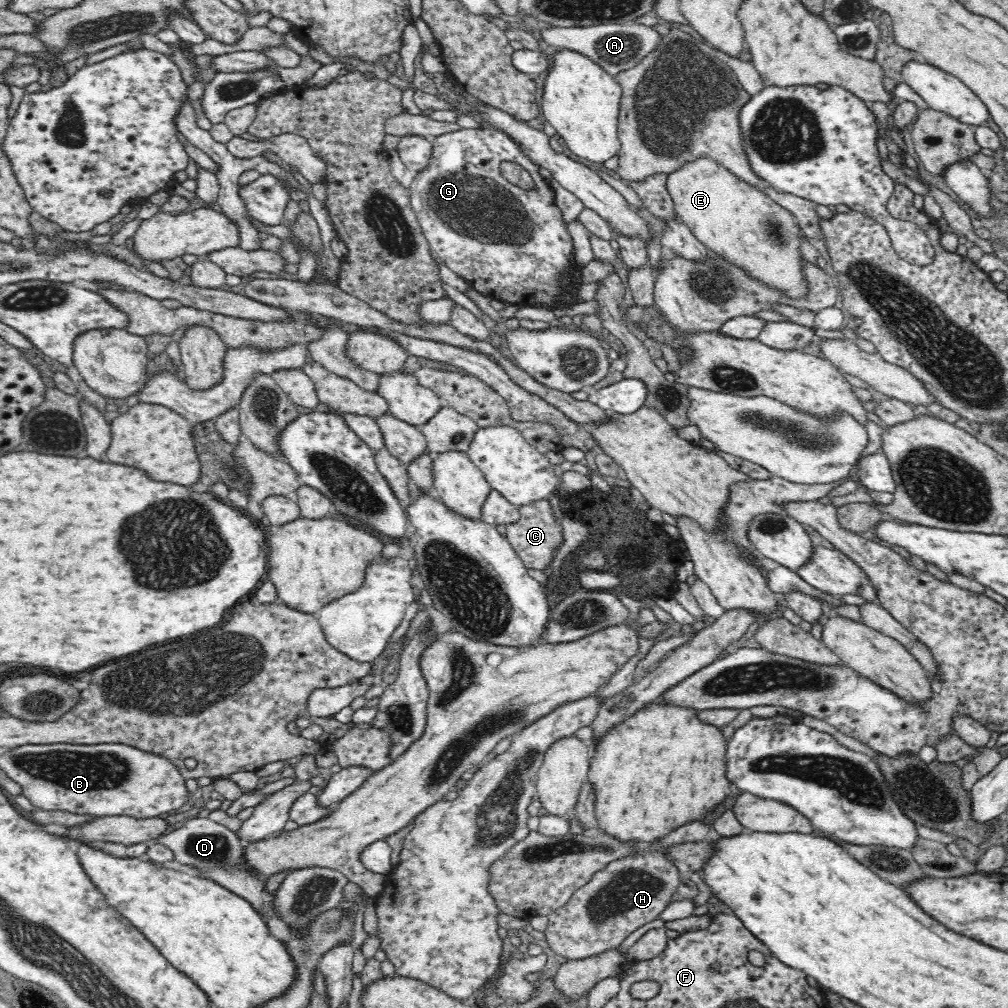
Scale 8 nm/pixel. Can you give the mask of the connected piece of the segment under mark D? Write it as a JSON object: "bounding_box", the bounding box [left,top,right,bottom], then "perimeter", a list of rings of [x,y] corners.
{"bounding_box":[153,819,279,922],"perimeter":[[[207,819],[188,820],[182,827],[162,835],[153,842],[170,848],[174,853],[174,859],[180,864],[196,868],[198,876],[216,881],[230,892],[245,898],[260,913],[264,922],[267,922],[272,915],[279,918],[275,912],[275,895],[265,890],[267,877],[258,874],[249,866],[245,860],[245,843],[222,824]]]}

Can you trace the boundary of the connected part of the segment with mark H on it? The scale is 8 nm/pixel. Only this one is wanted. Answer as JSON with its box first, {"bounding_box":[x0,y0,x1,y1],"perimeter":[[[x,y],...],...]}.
{"bounding_box":[544,818,713,961],"perimeter":[[[703,818],[690,820],[676,830],[672,830],[664,840],[659,840],[655,847],[646,849],[643,853],[634,853],[631,857],[615,860],[607,864],[601,871],[596,872],[588,881],[588,884],[574,890],[570,900],[556,908],[554,912],[547,914],[548,923],[544,930],[545,940],[550,950],[568,958],[570,961],[578,961],[588,957],[593,957],[606,950],[618,948],[627,936],[634,930],[660,918],[661,912],[671,903],[672,895],[678,890],[680,884],[680,874],[676,865],[668,861],[662,853],[658,853],[660,846],[670,846],[670,844],[682,844],[682,842],[696,842],[708,839],[713,833],[712,825],[706,823]]]}

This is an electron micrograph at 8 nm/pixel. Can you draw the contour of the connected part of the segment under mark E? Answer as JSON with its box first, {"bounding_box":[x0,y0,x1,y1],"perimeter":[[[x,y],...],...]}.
{"bounding_box":[666,156,807,297],"perimeter":[[[708,156],[672,170],[666,176],[666,188],[675,212],[704,246],[788,297],[807,294],[800,255],[802,239],[798,236],[801,228],[790,211]]]}

